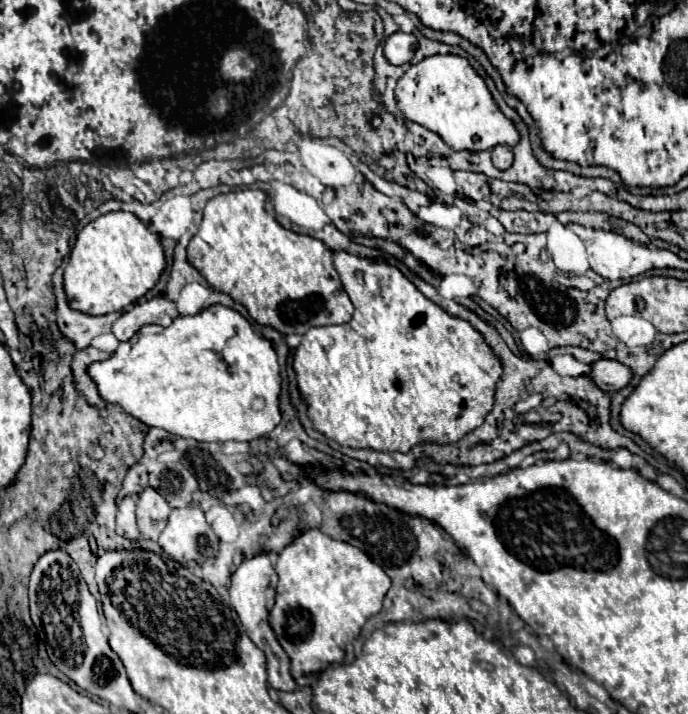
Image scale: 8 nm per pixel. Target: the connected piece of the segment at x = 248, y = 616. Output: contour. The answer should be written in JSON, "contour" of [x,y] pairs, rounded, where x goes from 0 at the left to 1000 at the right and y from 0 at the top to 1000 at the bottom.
{"contour":[[[375,773],[363,782],[355,782],[346,796],[337,804],[337,815],[334,815],[334,843],[340,849],[340,854],[346,857],[346,866],[352,871],[352,877],[358,880],[360,894],[387,916],[387,938],[390,938],[390,958],[401,966],[413,966],[413,969],[424,969],[433,966],[433,958],[427,955],[427,950],[422,947],[422,922],[416,919],[416,913],[410,910],[410,905],[404,902],[392,874],[390,874],[390,857],[398,846],[398,824],[401,824],[401,798],[395,793],[392,784],[392,773]]]}

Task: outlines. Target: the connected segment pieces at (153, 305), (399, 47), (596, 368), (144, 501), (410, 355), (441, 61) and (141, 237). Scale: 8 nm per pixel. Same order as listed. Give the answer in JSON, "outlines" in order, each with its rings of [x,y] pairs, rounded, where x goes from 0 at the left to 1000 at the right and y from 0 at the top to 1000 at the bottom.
{"outlines":[[[[244,417],[203,420],[177,437],[177,443],[163,457],[163,465],[172,476],[186,476],[206,457],[212,457],[212,454],[247,457],[256,443],[259,443],[256,426]]],[[[584,42],[564,50],[558,62],[558,78],[564,81],[567,90],[576,90],[576,92],[596,87],[602,78],[602,70],[605,70],[605,50],[590,48]]],[[[875,501],[860,510],[858,529],[872,546],[892,552],[892,549],[904,546],[907,541],[913,541],[913,535],[919,532],[919,518],[898,504]]],[[[212,683],[203,692],[198,723],[201,723],[201,739],[212,754],[230,756],[233,745],[241,737],[244,720],[247,720],[244,703],[224,683]]],[[[488,353],[485,375],[515,426],[512,448],[494,457],[451,459],[427,499],[433,543],[448,566],[448,583],[456,599],[494,625],[593,633],[610,619],[666,619],[674,608],[701,597],[718,569],[721,535],[730,527],[730,507],[715,496],[703,471],[680,448],[645,440],[640,429],[616,417],[616,412],[561,364]]],[[[663,76],[622,78],[596,92],[576,120],[576,140],[587,162],[628,185],[634,185],[660,210],[715,210],[715,204],[750,204],[756,185],[741,165],[721,148],[706,115],[683,92],[683,87]]],[[[157,297],[131,311],[110,333],[93,378],[93,406],[108,434],[125,440],[157,440],[180,434],[224,403],[241,375],[238,345],[230,328],[215,322],[192,297]]]]}

